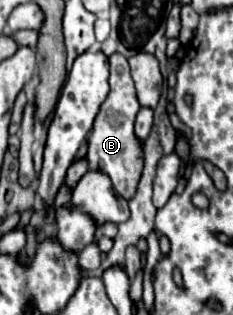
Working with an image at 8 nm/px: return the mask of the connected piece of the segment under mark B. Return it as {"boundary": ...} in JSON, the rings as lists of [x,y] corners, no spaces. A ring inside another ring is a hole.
{"boundary":[[[112,54],[110,56],[110,94],[94,120],[92,132],[86,138],[86,144],[88,144],[86,160],[90,170],[106,174],[112,180],[116,194],[120,194],[126,200],[130,200],[136,194],[138,182],[144,170],[144,144],[134,132],[134,120],[138,110],[140,110],[140,102],[136,96],[134,80],[130,76],[128,60],[122,54]]]}

